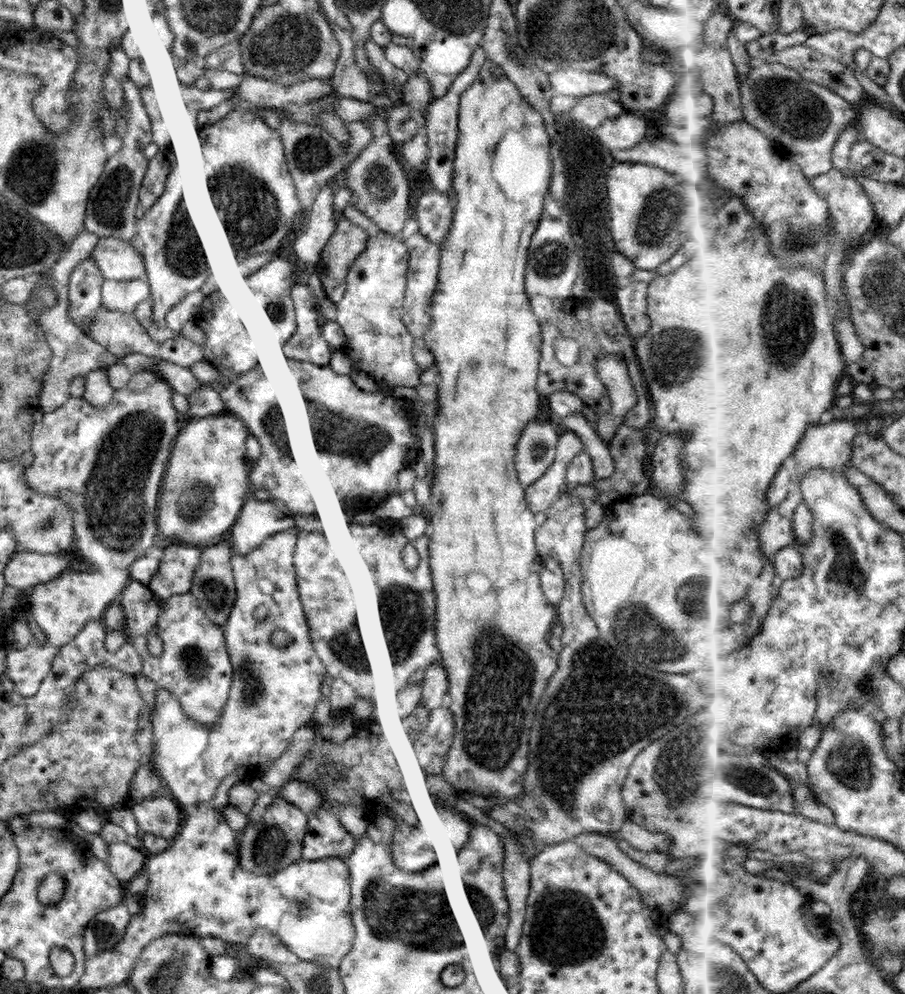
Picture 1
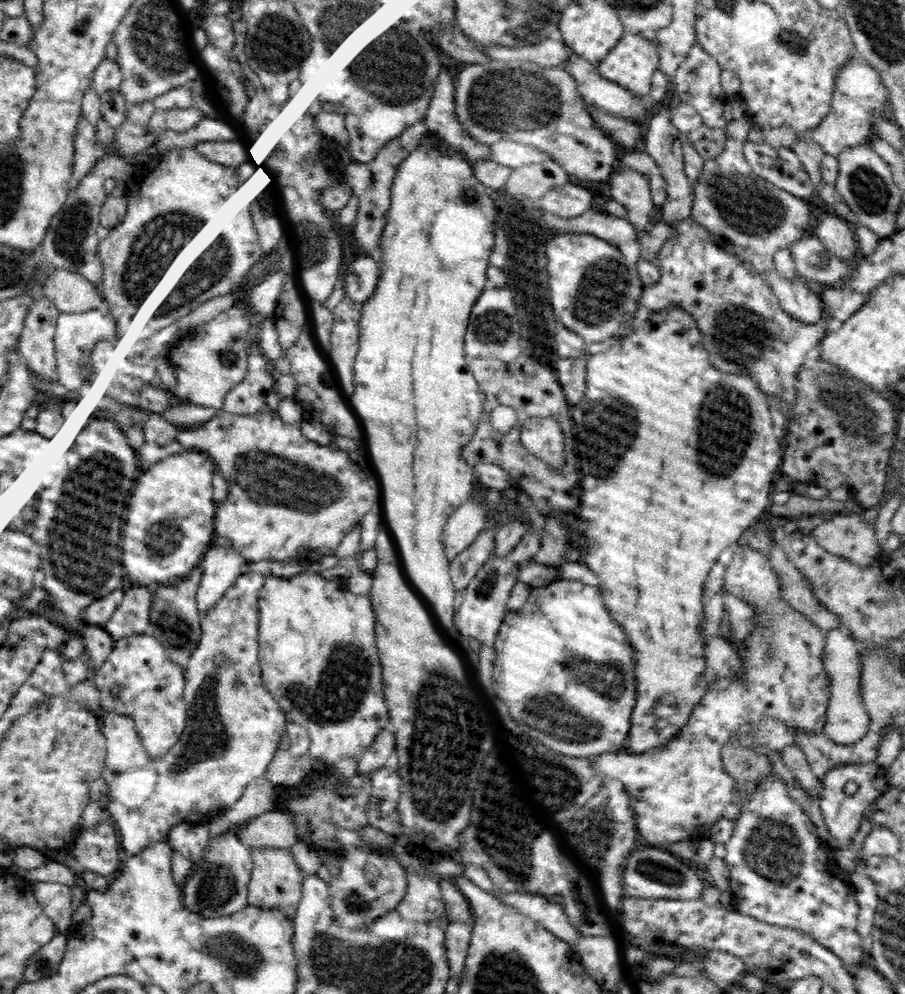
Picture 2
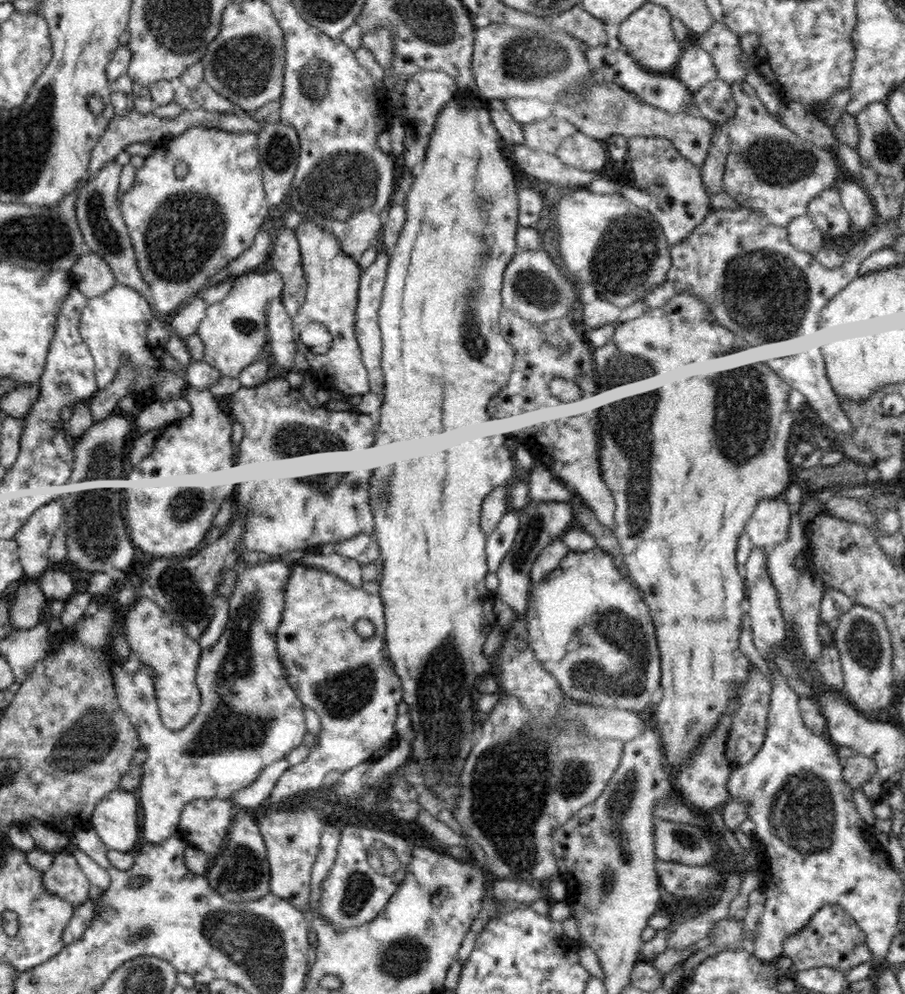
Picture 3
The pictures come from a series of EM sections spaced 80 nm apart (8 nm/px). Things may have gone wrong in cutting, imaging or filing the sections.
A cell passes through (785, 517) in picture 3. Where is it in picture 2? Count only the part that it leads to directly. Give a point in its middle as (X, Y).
(680, 791)

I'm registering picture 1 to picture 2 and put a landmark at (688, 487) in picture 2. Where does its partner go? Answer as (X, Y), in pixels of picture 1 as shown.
(750, 395)

